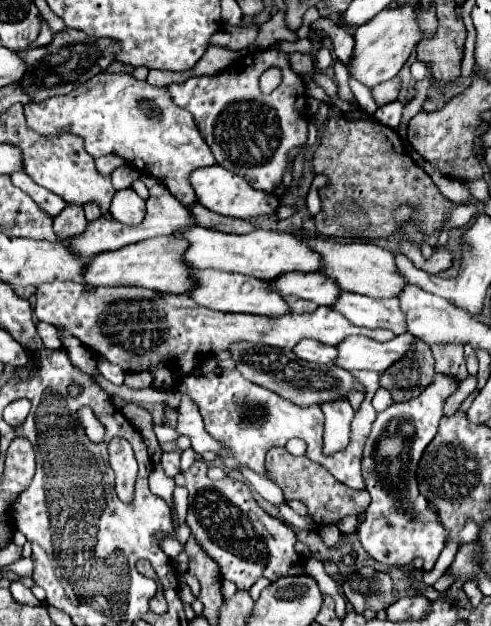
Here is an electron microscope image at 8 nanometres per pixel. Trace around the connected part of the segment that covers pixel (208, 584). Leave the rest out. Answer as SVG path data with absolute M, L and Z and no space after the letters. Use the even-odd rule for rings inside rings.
M189 538L185 544L185 552L189 556L189 574L193 574L199 582L203 592L207 592L207 604L223 604L223 596L219 592L221 576L217 564L197 546L195 538Z

